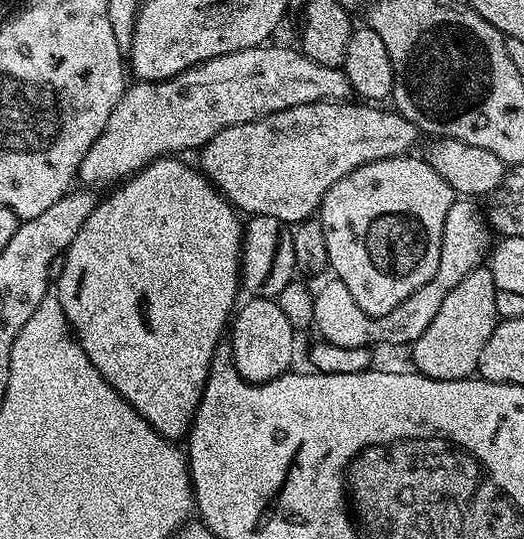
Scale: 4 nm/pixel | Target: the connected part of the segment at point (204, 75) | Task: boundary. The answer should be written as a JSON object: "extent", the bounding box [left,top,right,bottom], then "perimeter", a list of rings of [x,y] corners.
{"extent":[76,44,351,188],"perimeter":[[[266,44],[231,52],[227,56],[215,56],[173,78],[164,78],[162,82],[134,81],[134,86],[132,83],[119,104],[115,104],[115,112],[111,112],[111,117],[107,119],[103,132],[99,132],[95,144],[87,148],[87,156],[83,156],[77,169],[76,181],[82,182],[85,185],[82,187],[85,188],[105,186],[113,181],[116,183],[118,180],[128,179],[157,158],[180,155],[180,150],[196,151],[219,136],[223,128],[254,122],[263,116],[295,108],[299,104],[344,102],[350,97],[351,89],[344,69],[315,64],[315,60],[301,53],[300,49],[273,45]]]}

